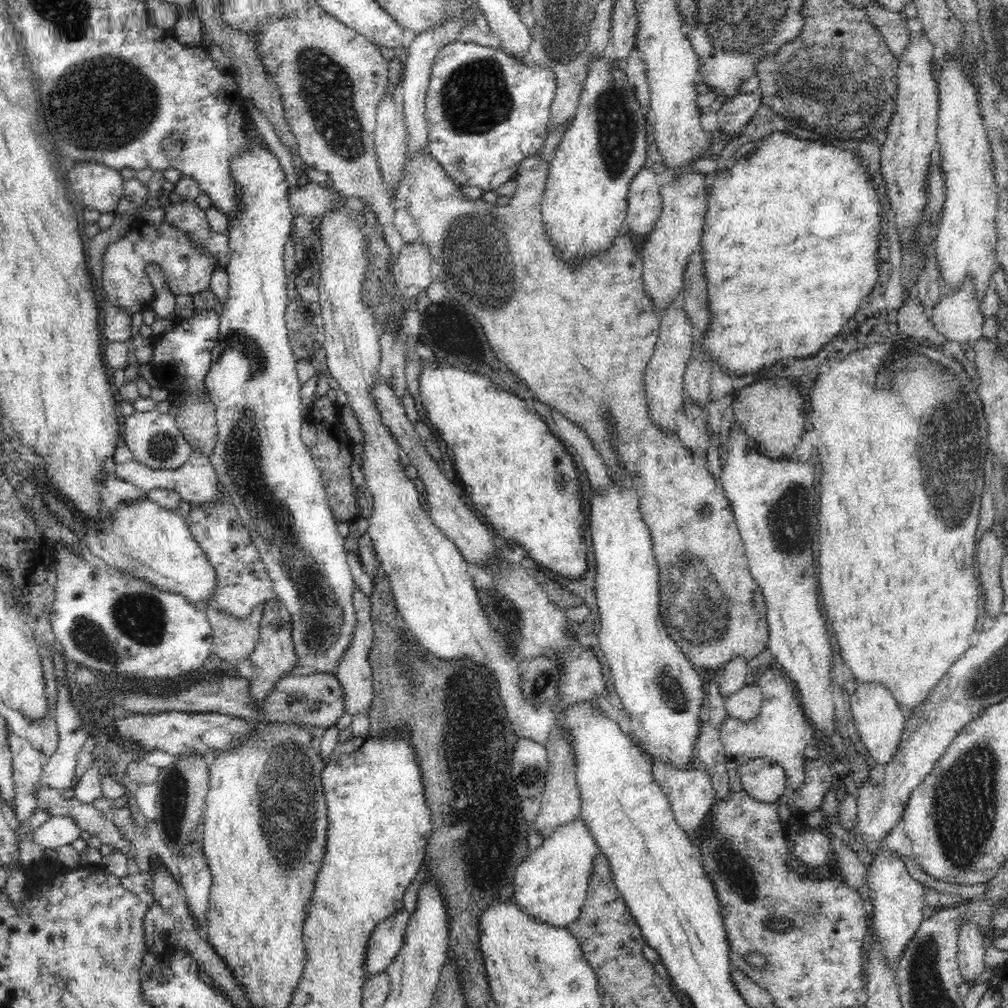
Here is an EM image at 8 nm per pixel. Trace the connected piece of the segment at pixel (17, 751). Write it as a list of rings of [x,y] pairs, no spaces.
[[[8,724],[8,745],[13,758],[14,812],[20,824],[38,809],[35,794],[37,784],[41,778],[44,756],[40,750],[34,748],[26,738],[16,736]]]

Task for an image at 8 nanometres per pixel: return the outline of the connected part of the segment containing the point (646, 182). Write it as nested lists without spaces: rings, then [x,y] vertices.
[[[642,168],[631,180],[627,195],[625,230],[630,234],[648,234],[662,212],[661,175],[656,169]]]

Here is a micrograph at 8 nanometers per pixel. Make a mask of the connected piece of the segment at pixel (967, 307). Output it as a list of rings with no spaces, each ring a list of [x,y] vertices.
[[[966,277],[956,289],[956,294],[946,294],[946,298],[940,298],[937,303],[942,306],[932,308],[932,325],[948,341],[976,344],[983,338],[984,323],[976,280]]]

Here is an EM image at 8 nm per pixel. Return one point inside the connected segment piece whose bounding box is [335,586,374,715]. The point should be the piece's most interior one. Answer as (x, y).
(354, 672)

